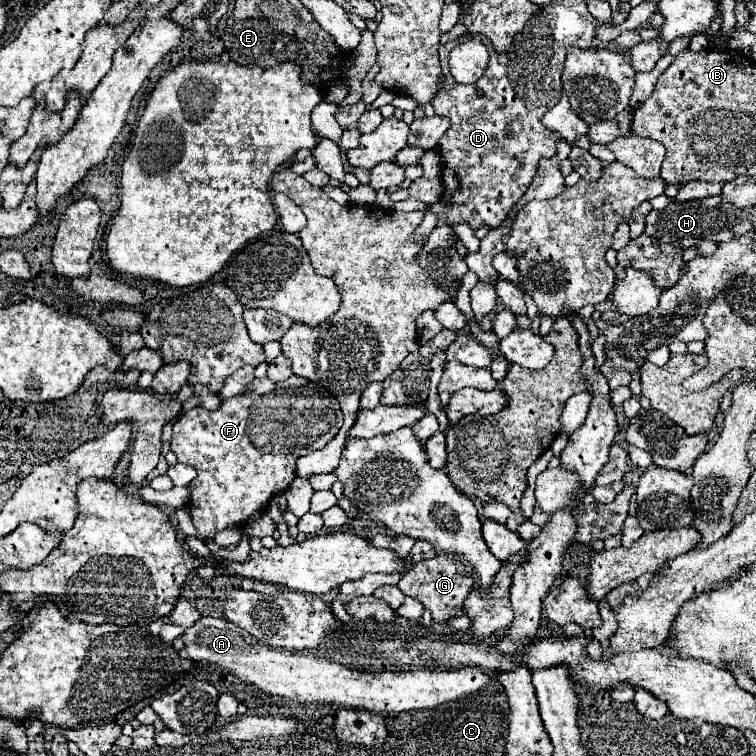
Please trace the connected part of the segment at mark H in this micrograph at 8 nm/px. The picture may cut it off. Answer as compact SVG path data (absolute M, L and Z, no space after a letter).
M722 195L684 201L684 203L672 201L666 209L662 209L662 211L652 209L646 215L646 235L648 237L654 237L662 243L676 243L682 249L698 247L700 241L704 241L704 239L714 241L714 243L732 241L734 237L744 235L752 229L754 229L754 225L750 221L750 209L738 209L738 207L730 205L728 201L724 201Z

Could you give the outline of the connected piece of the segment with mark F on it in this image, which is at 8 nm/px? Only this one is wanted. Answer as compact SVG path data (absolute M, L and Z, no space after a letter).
M298 375L288 377L286 381L270 381L254 379L246 391L234 399L222 401L216 411L208 411L204 407L190 409L182 415L180 421L174 423L172 435L172 451L176 453L180 463L196 467L198 475L190 483L192 501L190 515L194 519L194 527L202 539L212 539L218 531L226 527L242 527L254 513L266 509L268 501L286 491L288 485L296 477L296 459L322 449L342 427L342 411L338 399Z

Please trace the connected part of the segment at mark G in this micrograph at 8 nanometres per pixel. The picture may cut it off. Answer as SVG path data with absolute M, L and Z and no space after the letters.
M438 553L436 559L416 563L398 583L398 587L404 595L422 601L424 607L432 611L432 619L436 623L460 617L464 613L464 599L472 591L472 585L474 585L474 573L472 573L470 565L466 565L466 561L460 557L444 555L444 553Z

